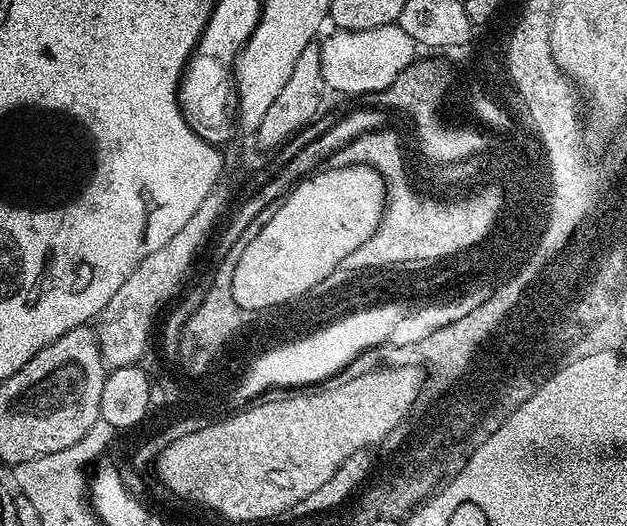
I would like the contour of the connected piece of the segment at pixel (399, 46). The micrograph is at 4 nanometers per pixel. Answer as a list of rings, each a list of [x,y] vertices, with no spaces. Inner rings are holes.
[[[399,23],[374,26],[370,30],[332,30],[320,44],[322,78],[329,89],[360,96],[363,92],[377,94],[394,82],[398,74],[412,64],[418,56],[418,46],[400,28]]]

